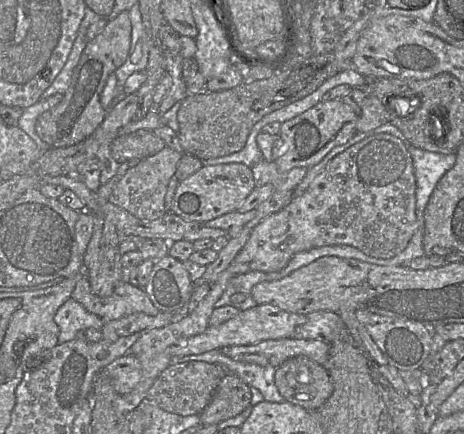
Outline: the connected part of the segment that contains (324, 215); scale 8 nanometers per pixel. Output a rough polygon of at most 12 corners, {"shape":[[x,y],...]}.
{"shape":[[369,135],[252,229],[193,311],[135,341],[130,415],[203,333],[232,278],[350,245],[392,258],[416,230],[405,143]]}

